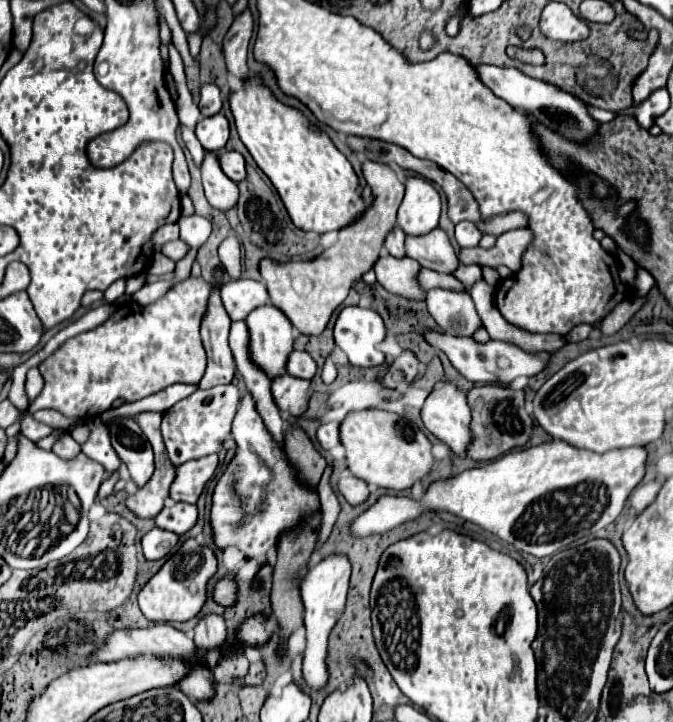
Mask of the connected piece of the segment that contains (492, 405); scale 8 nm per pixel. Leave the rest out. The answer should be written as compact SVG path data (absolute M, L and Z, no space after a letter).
M495 384L477 386L467 396L469 408L473 414L471 430L473 430L473 442L467 450L467 456L479 462L489 462L513 448L521 448L527 444L533 432L533 418L525 412L525 398L523 390L511 390Z

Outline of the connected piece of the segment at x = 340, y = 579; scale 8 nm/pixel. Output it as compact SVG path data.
M331 554L319 560L315 566L311 566L301 580L301 600L305 606L305 626L307 626L307 648L303 654L303 674L305 674L309 688L315 688L315 690L327 684L327 666L325 666L327 638L337 622L333 612L345 608L349 576L351 576L349 558L343 554Z

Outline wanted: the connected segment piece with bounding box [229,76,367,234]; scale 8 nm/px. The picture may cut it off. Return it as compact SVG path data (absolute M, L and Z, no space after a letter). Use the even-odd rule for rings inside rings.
M253 76L243 82L241 90L231 94L229 104L241 142L245 144L257 166L269 176L269 180L277 188L295 228L303 232L325 234L331 230L341 230L359 220L359 216L367 208L359 192L359 176L355 174L349 160L333 146L325 132L317 130L317 126L313 126L297 108L285 106L277 98L273 98L273 94L261 84L261 80Z

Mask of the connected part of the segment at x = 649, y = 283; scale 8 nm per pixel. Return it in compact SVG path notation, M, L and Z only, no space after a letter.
M639 266L637 268L637 280L635 280L635 294L637 296L647 296L653 286L655 286L655 280L651 278L651 274Z

